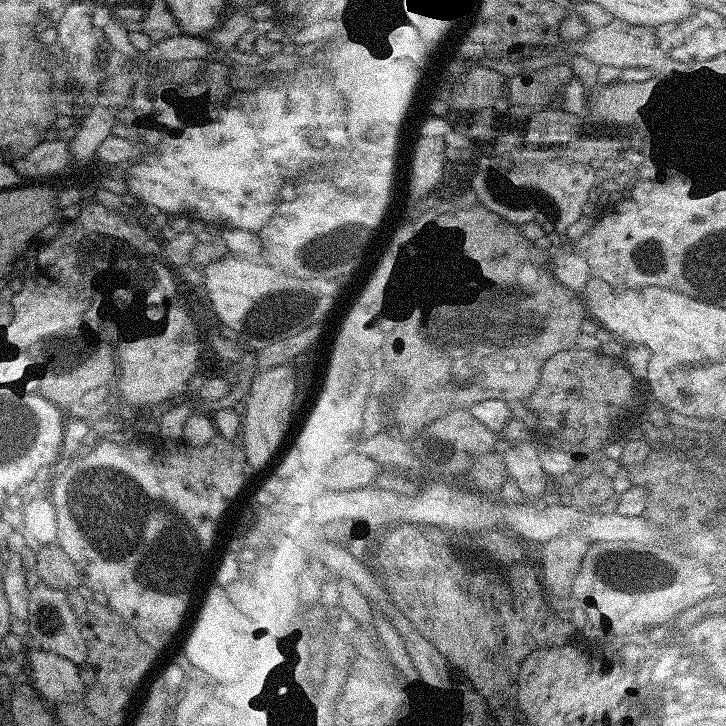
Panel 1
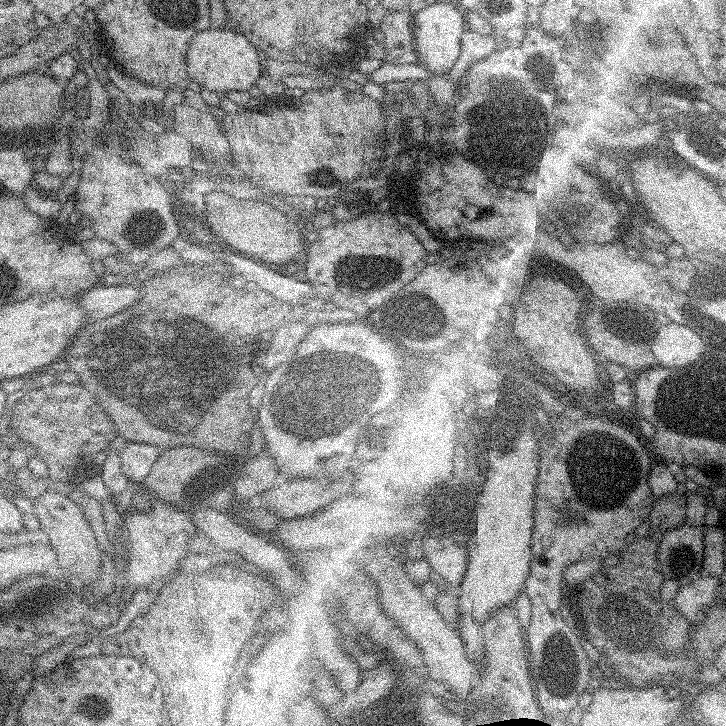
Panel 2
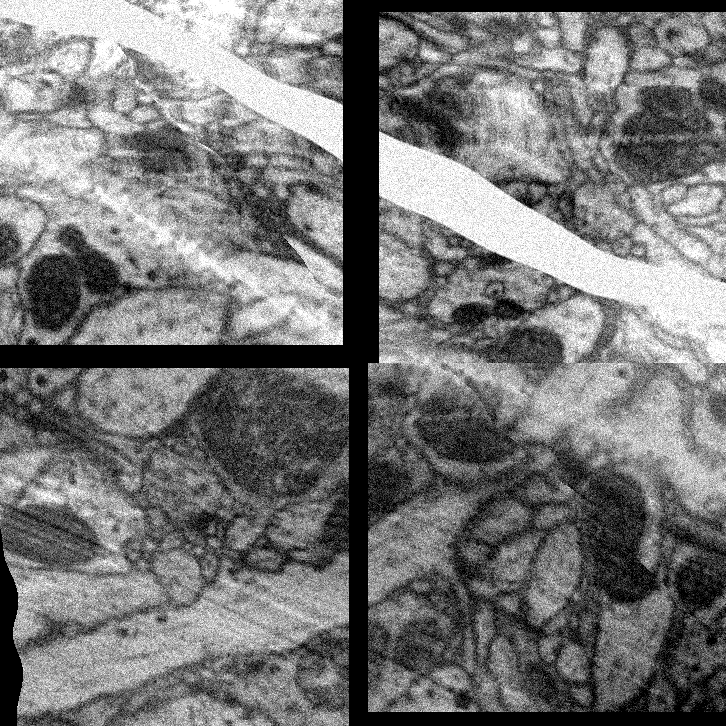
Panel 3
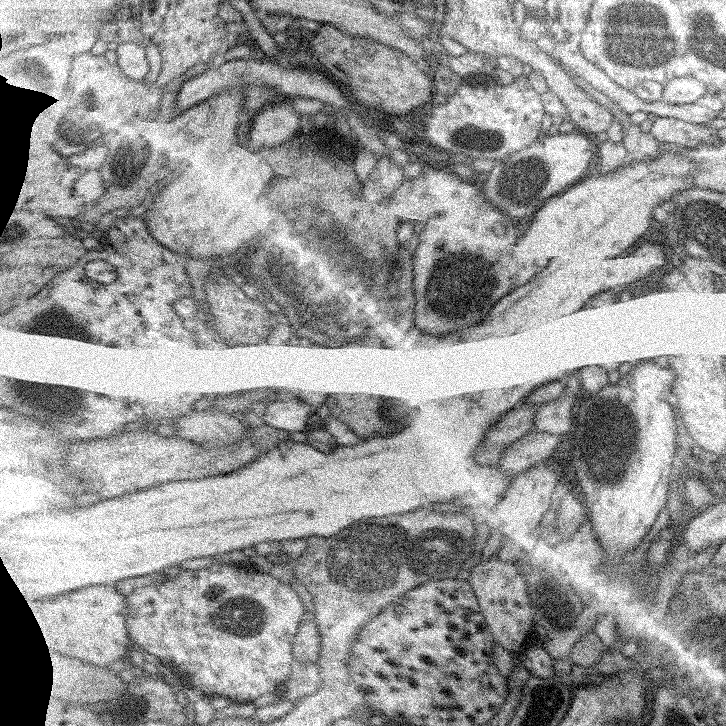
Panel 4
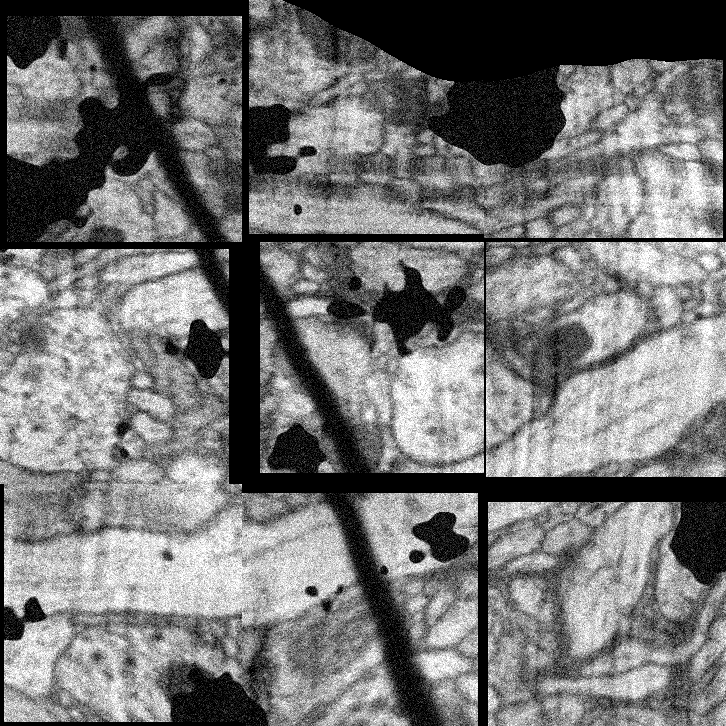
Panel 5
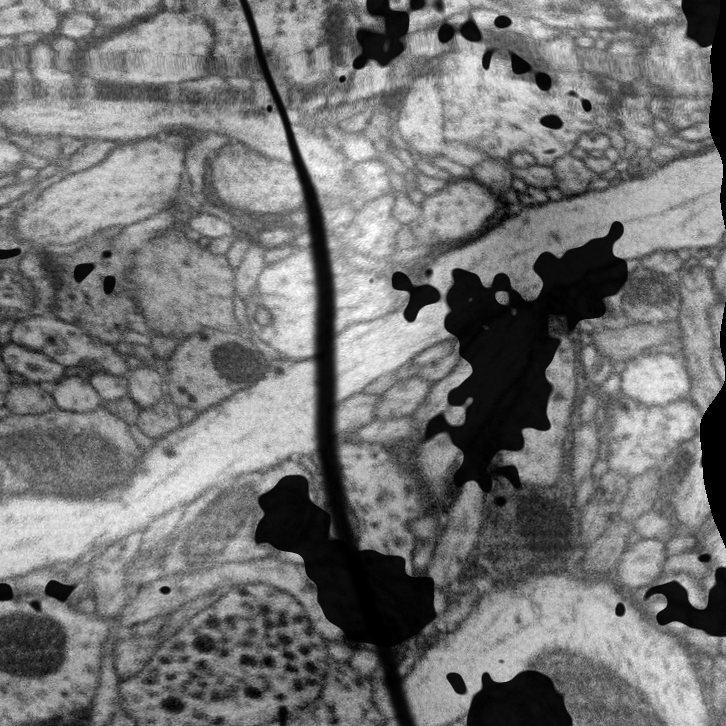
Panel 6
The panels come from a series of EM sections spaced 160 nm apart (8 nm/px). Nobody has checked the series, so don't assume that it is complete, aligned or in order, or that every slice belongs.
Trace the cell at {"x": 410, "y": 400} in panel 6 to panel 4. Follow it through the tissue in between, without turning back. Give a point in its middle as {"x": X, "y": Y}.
{"x": 556, "y": 418}

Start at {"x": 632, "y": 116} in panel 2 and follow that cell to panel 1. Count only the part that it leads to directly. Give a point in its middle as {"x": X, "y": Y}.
{"x": 49, "y": 158}

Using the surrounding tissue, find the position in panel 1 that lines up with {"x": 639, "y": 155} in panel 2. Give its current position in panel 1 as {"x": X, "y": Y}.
{"x": 14, "y": 196}

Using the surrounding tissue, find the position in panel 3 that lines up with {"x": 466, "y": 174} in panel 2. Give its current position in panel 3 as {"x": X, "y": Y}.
{"x": 608, "y": 181}

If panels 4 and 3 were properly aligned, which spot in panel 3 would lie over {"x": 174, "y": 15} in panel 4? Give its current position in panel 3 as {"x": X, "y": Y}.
{"x": 150, "y": 180}

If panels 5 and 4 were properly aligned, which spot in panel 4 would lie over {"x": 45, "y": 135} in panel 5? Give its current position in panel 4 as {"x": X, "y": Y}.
{"x": 24, "y": 11}

